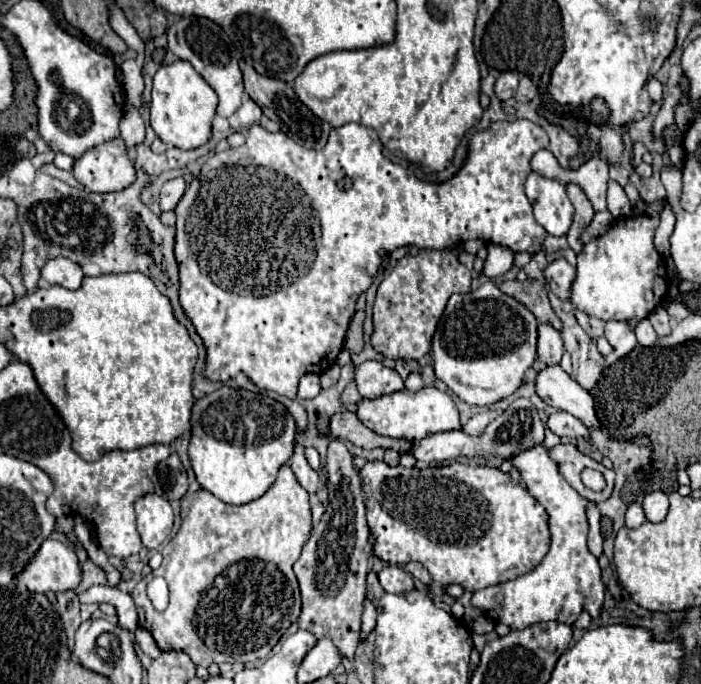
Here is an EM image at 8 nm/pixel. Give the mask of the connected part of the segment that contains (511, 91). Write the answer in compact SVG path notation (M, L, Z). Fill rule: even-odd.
M515 71L501 73L501 77L495 81L495 87L493 87L495 97L499 101L509 101L515 95L517 83L519 83L519 73L515 73Z

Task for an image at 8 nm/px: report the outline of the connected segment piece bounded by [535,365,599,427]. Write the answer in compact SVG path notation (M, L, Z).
M547 365L537 373L535 391L547 405L575 415L585 425L599 427L593 397L581 385L577 385L559 365Z

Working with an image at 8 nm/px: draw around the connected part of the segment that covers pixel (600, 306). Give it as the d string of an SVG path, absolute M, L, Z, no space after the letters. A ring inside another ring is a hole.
M639 215L611 223L611 229L591 239L577 255L577 277L571 285L571 303L597 319L645 319L665 297L667 277L661 255L653 245L659 219ZM657 299L657 303L655 303Z

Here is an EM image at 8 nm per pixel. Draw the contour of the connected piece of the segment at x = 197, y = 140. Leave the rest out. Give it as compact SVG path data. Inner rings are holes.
M173 61L171 65L163 65L153 77L153 101L151 101L151 127L163 143L171 143L179 149L195 149L209 141L211 137L211 121L217 109L217 95L205 83L205 79L193 69L189 61Z

